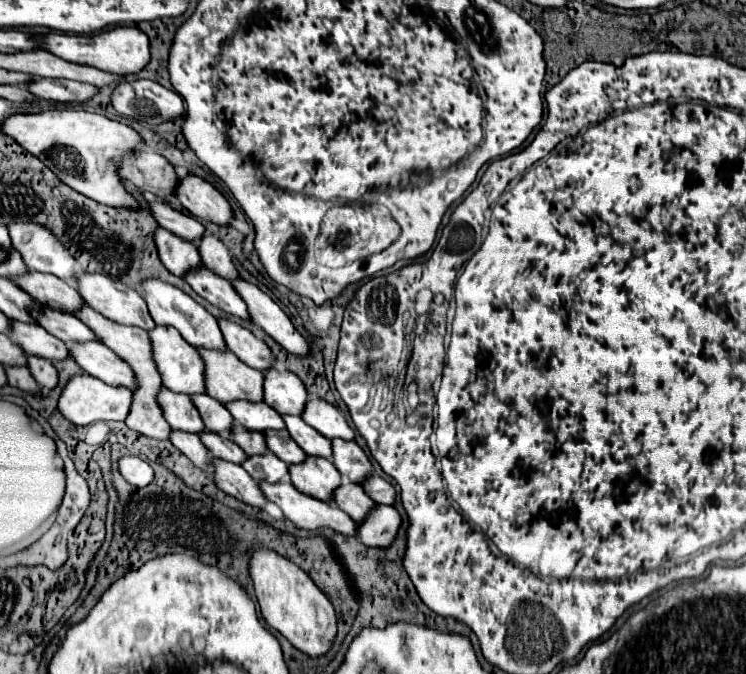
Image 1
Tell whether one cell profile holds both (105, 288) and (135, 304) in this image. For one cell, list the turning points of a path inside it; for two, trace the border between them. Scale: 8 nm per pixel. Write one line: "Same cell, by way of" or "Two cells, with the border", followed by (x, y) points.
Same cell, by way of (117, 304)

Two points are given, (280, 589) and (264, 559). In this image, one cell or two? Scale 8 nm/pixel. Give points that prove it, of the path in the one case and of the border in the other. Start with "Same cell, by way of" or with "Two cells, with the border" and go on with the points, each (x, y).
Same cell, by way of (274, 574)

